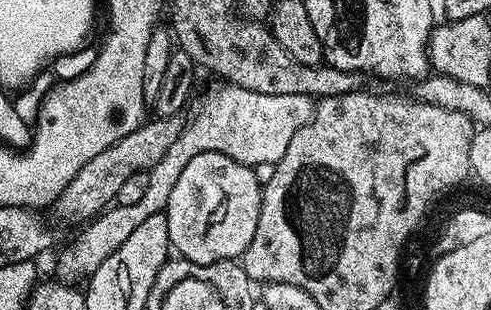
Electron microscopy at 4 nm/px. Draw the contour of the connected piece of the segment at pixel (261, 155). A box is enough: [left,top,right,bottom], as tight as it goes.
[56,85,314,285]

